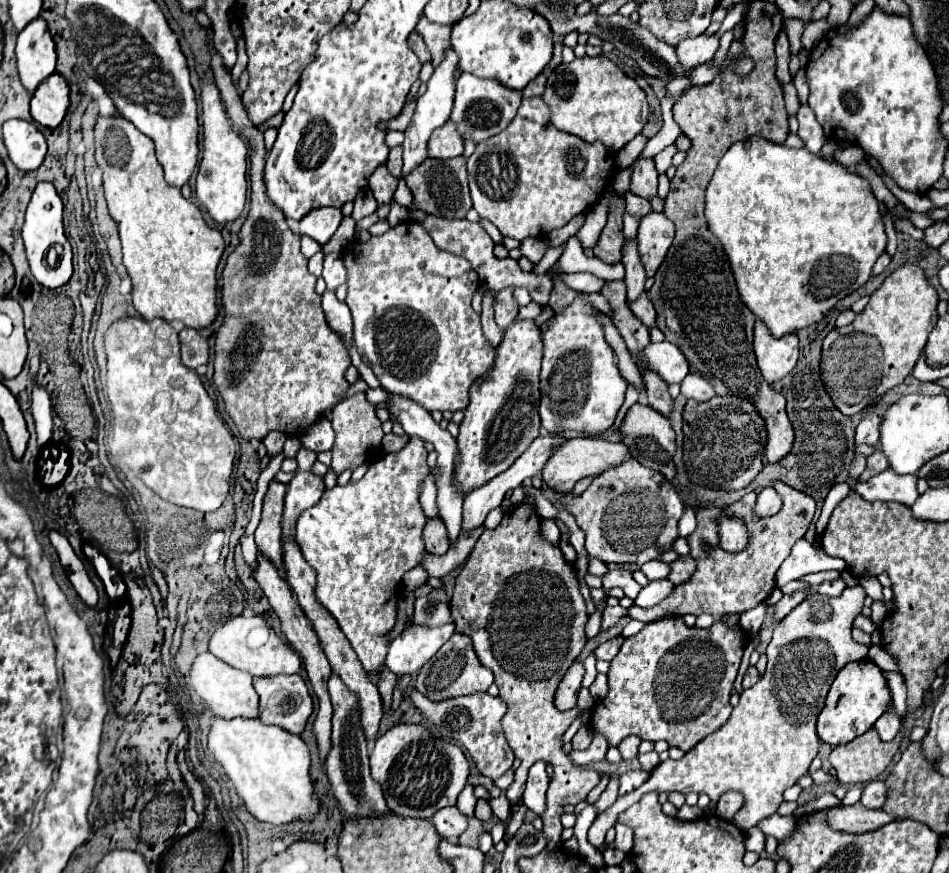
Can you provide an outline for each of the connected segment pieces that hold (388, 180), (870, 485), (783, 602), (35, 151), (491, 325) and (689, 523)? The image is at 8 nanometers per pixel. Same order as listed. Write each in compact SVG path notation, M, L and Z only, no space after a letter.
M378 167L374 171L374 175L370 177L370 189L372 189L374 197L376 197L378 207L382 207L382 205L392 201L392 193L394 193L396 185L398 185L398 179L394 179L388 173L386 167Z
M886 469L868 481L856 481L852 489L866 501L896 501L908 507L920 497L916 491L916 475L898 475L892 469Z
M796 591L792 595L784 595L778 603L776 603L776 617L778 619L784 619L796 605L800 605L804 599L808 597L806 591Z
M10 119L4 123L4 143L12 163L22 171L38 169L48 147L40 129L24 119Z
M486 291L484 293L484 299L482 299L482 329L484 329L484 335L488 337L488 341L496 347L504 335L504 331L496 325L494 321L494 313L492 313L492 299L494 299L494 293L492 291Z
M686 507L678 522L679 536L687 538L695 530L696 526L695 511L691 507Z

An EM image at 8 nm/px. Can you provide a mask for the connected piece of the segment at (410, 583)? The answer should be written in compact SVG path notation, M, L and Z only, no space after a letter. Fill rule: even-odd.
M414 567L412 571L408 571L406 575L404 575L404 587L408 589L408 591L416 591L418 587L422 587L422 585L426 585L426 581L428 581L428 571L424 569L424 567Z

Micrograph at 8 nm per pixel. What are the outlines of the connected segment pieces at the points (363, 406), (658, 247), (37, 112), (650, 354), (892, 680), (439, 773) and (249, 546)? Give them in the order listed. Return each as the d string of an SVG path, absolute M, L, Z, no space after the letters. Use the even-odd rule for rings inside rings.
M356 393L354 397L338 403L334 407L334 411L330 413L330 421L336 431L336 445L332 451L332 465L330 465L330 469L334 473L342 473L348 467L356 469L358 465L362 465L378 455L384 431L382 431L380 419L376 417L376 407L366 401L364 393Z
M650 213L640 219L638 227L638 249L640 259L646 267L646 275L654 277L660 263L664 261L674 239L674 223L662 213Z
M60 73L46 77L32 95L30 113L44 127L58 127L70 107L70 87Z
M670 341L650 343L644 353L644 363L648 365L648 369L656 371L668 385L682 383L682 379L690 371L684 353Z
M884 672L884 674L887 674L886 680L891 691L892 701L896 714L902 717L906 714L907 711L907 690L904 684L904 680L900 674L893 672Z
M396 723L380 735L370 753L374 779L382 785L388 809L404 815L430 819L438 809L456 805L456 797L468 779L468 759L464 751L444 739L436 739L422 723Z
M244 535L242 539L240 539L240 545L242 545L242 553L244 553L244 561L250 565L250 567L254 567L254 563L256 563L256 543L254 543L254 537L252 535Z

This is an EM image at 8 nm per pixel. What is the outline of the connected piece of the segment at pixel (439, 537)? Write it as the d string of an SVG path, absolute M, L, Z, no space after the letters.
M430 519L426 523L426 531L424 531L424 543L430 555L444 555L450 547L448 543L448 535L446 535L446 527L440 519Z

